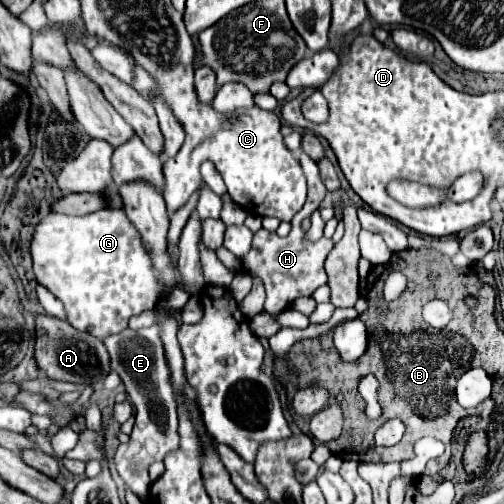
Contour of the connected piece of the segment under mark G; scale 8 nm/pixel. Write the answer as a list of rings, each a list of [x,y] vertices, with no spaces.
[[[100,209],[82,217],[46,215],[34,229],[30,255],[36,281],[62,301],[68,323],[94,337],[120,333],[128,327],[132,315],[152,309],[158,301],[156,269],[140,241],[140,233],[122,209]]]

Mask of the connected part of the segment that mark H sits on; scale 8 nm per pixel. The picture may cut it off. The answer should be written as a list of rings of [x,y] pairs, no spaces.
[[[306,153],[298,155],[298,161],[302,165],[304,177],[307,181],[307,198],[302,209],[296,213],[291,220],[291,231],[288,237],[278,237],[276,233],[270,233],[266,229],[260,229],[254,239],[252,239],[252,247],[248,251],[248,255],[240,257],[240,265],[244,273],[256,275],[262,279],[268,299],[266,299],[266,309],[268,313],[280,313],[286,307],[290,307],[294,303],[294,299],[302,297],[310,297],[318,287],[326,285],[328,277],[324,271],[324,259],[330,253],[330,249],[334,247],[332,239],[320,239],[316,243],[308,243],[304,241],[304,231],[302,231],[302,222],[305,218],[309,218],[312,213],[318,209],[321,201],[324,199],[327,189],[318,173],[318,165],[314,159],[310,159]]]

